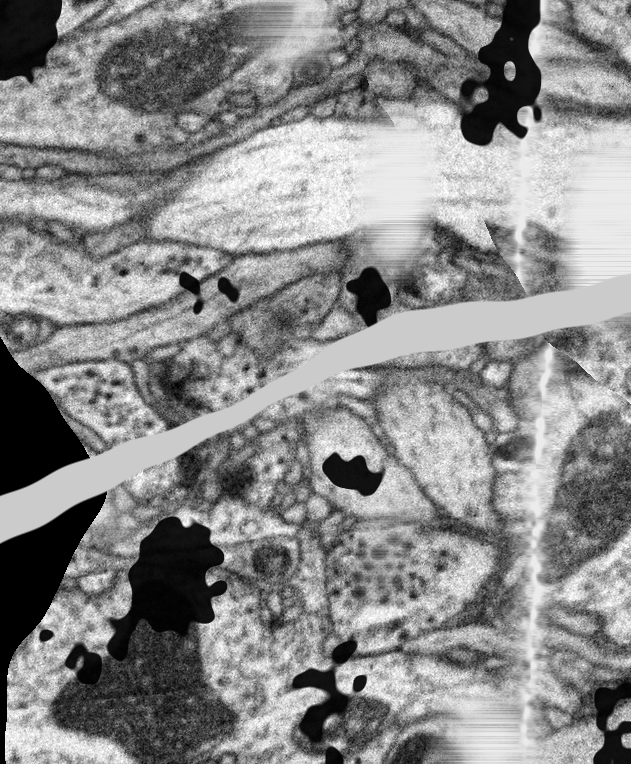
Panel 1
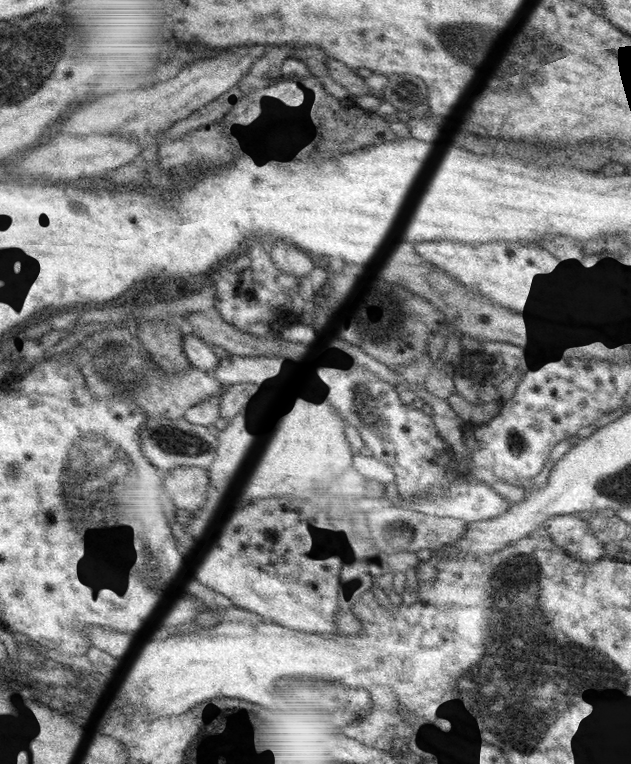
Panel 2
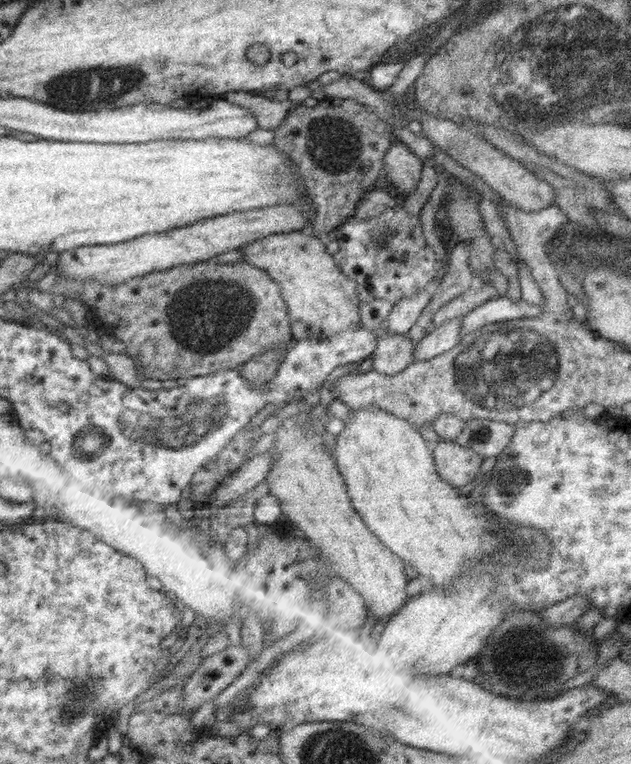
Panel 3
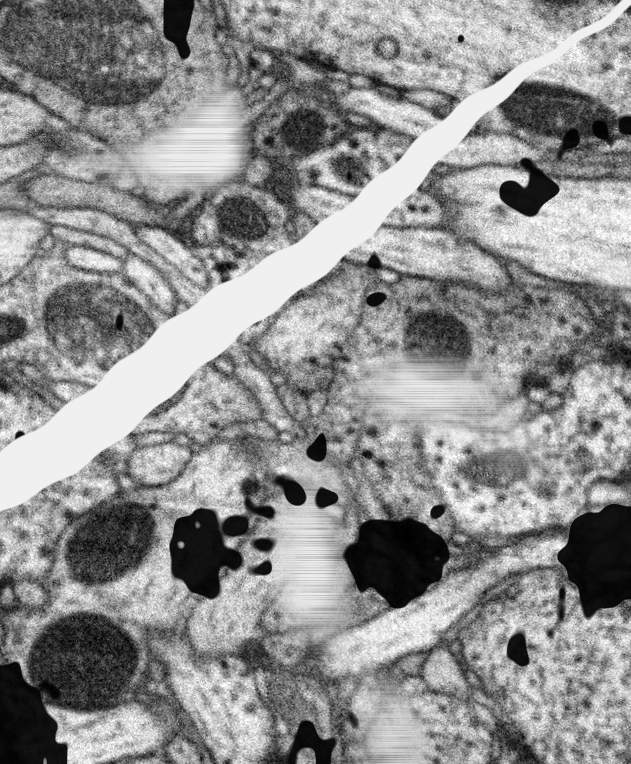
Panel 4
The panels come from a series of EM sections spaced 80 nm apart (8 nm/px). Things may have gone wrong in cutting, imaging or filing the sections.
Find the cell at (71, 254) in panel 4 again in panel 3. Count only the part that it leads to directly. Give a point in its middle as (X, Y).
(497, 309)

